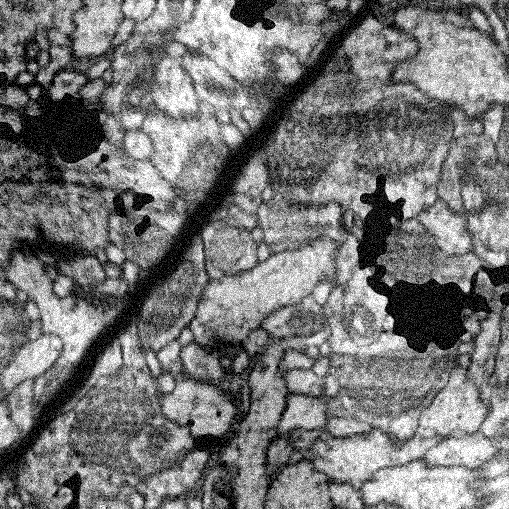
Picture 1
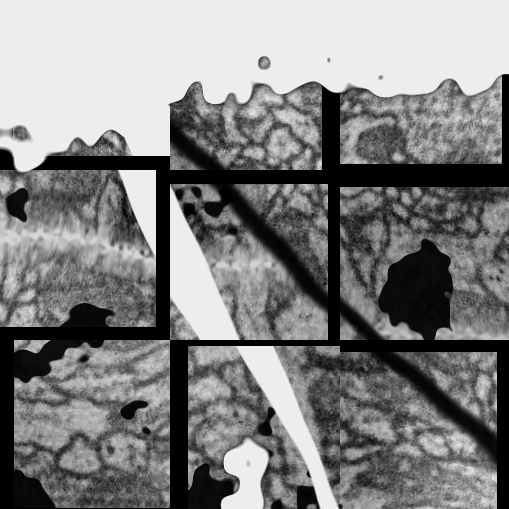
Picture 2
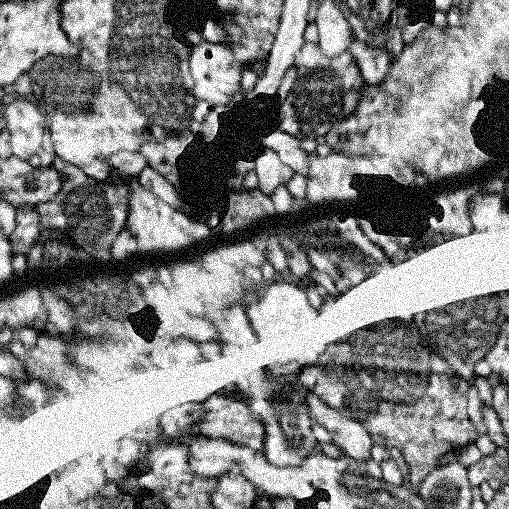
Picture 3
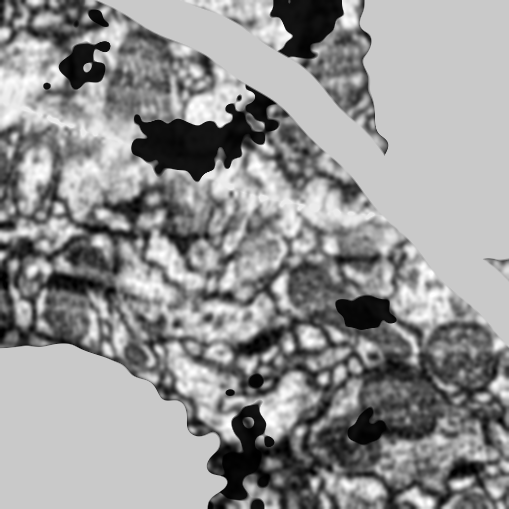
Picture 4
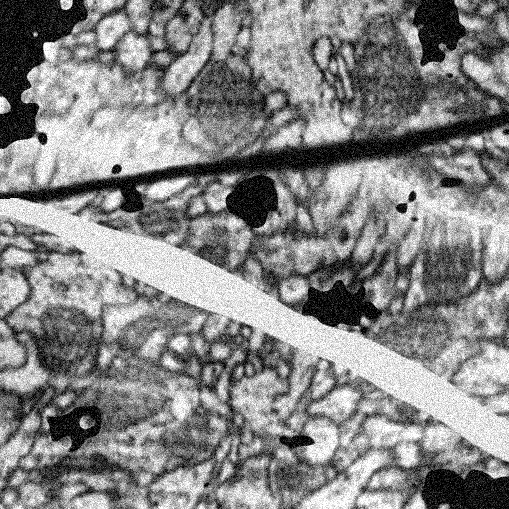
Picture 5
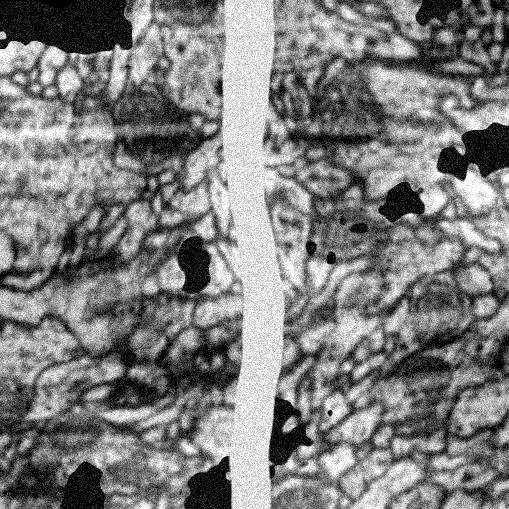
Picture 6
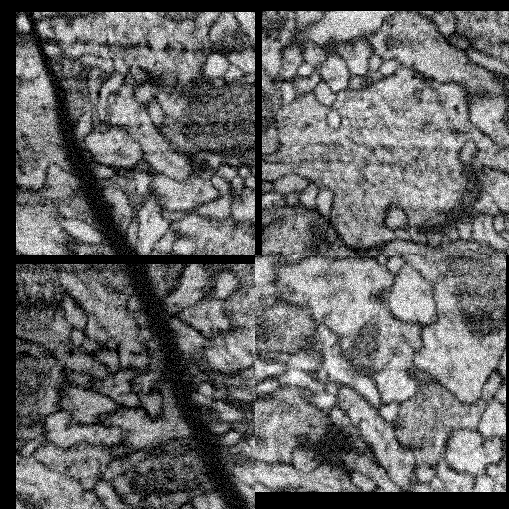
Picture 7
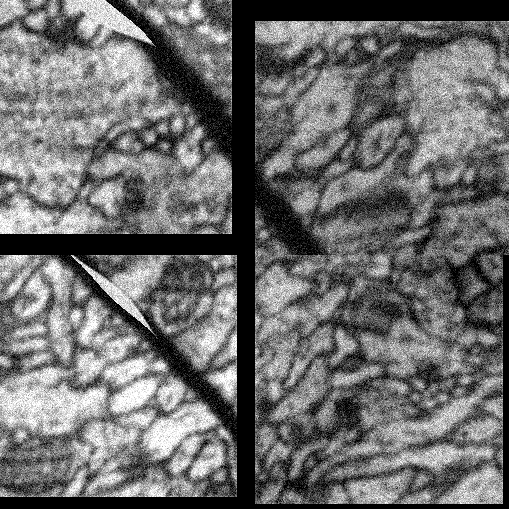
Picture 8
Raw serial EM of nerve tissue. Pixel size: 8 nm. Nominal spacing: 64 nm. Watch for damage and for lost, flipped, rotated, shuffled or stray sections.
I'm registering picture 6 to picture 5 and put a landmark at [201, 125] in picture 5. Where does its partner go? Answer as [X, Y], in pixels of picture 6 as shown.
[126, 151]

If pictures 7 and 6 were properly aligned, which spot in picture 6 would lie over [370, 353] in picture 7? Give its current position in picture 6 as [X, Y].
[0, 400]

